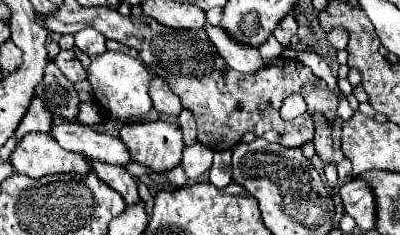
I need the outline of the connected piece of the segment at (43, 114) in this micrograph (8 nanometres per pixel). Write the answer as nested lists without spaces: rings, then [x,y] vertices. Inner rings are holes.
[[[35,96],[24,119],[20,121],[20,125],[16,129],[16,139],[22,139],[26,133],[32,133],[32,131],[50,133],[50,127],[52,127],[52,113],[46,109],[44,101]]]

